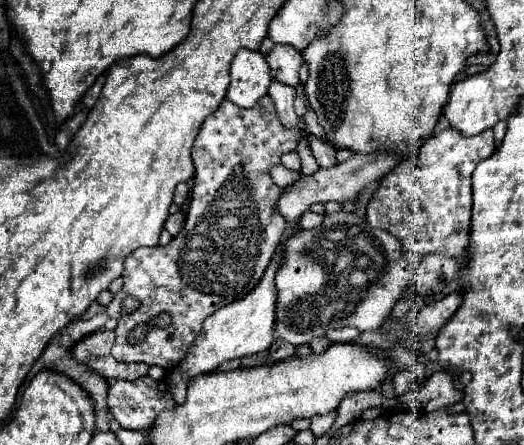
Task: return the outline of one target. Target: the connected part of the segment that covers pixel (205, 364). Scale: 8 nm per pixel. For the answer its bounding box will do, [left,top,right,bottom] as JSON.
[165,248,283,404]

